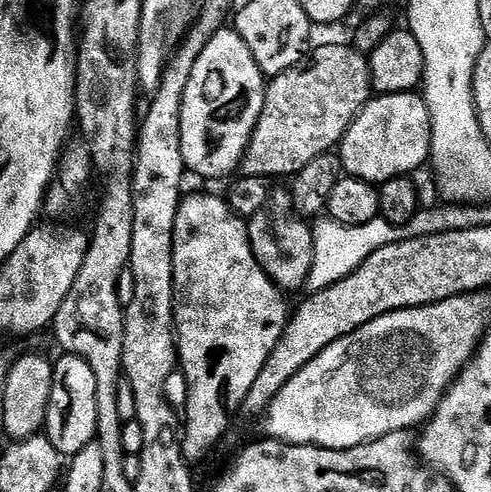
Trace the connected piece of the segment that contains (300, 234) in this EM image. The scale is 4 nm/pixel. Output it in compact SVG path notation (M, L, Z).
M275 196L268 211L259 211L248 217L247 229L254 254L258 256L262 269L283 291L298 288L301 290L305 286L306 280L310 278L312 263L314 262L314 231L312 225L311 222L301 221L301 219L306 219L295 212L295 205L296 201L293 196Z

